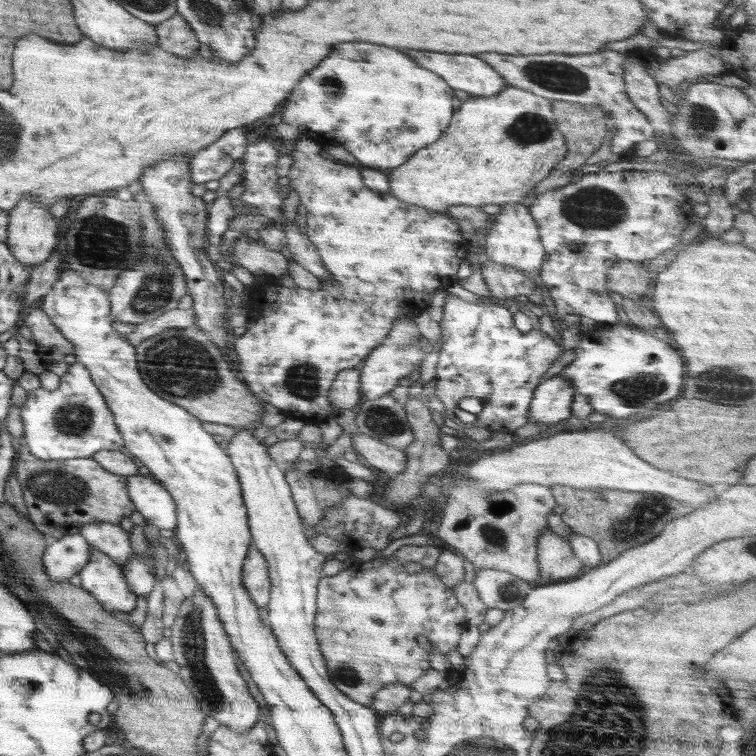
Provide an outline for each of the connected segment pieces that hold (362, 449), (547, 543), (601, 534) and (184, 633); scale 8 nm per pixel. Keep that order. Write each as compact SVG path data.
M352 434L351 438L351 449L355 450L362 462L381 475L394 477L404 470L407 458L400 448L386 446L366 434Z
M551 529L544 530L536 538L536 549L538 549L536 561L540 567L540 579L537 583L539 585L568 581L586 571L569 542L556 536Z
M563 484L550 487L558 506L564 506L562 520L582 536L594 539L598 545L602 562L607 563L620 554L650 542L662 532L665 524L690 514L694 506L682 506L674 500L658 498L648 492L624 492L612 489L579 489Z
M196 588L192 596L185 598L170 630L173 660L180 666L178 674L198 700L204 716L214 718L220 723L219 726L226 726L236 734L246 734L259 720L260 705L252 698L238 671L237 659L212 602L200 588Z

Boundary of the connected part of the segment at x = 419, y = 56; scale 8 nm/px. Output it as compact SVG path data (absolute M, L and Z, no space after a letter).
M408 50L408 54L420 66L426 66L428 70L434 70L438 76L442 76L448 86L470 92L470 96L494 96L509 86L494 67L468 54L428 54L424 50Z

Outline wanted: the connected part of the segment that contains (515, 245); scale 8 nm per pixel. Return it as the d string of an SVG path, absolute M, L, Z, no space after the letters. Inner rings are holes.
M521 203L502 206L501 213L493 216L492 224L482 235L482 258L492 260L501 266L511 267L521 271L532 282L540 275L541 267L546 256L546 249L541 243L538 225L529 214L529 208Z

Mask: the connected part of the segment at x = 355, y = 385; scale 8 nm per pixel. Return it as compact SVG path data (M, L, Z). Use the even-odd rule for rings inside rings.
M359 368L340 370L328 392L328 401L335 412L345 409L357 410L362 402L361 386L359 384Z

